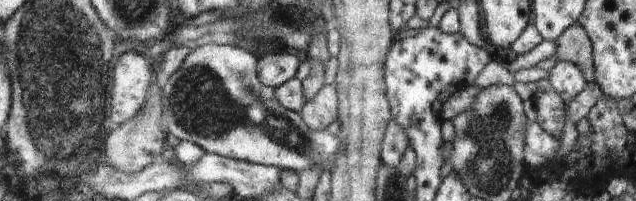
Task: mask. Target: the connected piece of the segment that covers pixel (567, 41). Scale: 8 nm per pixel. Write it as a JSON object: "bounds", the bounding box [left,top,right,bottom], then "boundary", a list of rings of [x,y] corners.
{"bounds":[556,24,594,82],"boundary":[[[571,24],[556,40],[556,60],[574,62],[580,66],[586,82],[594,81],[593,45],[584,27]]]}

